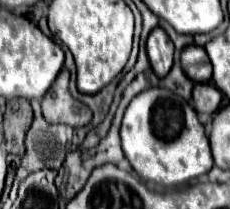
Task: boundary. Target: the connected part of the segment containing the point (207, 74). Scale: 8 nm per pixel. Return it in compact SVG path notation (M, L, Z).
M189 45L181 51L181 67L189 79L195 83L205 83L211 79L211 63L209 57L205 55L203 47Z

